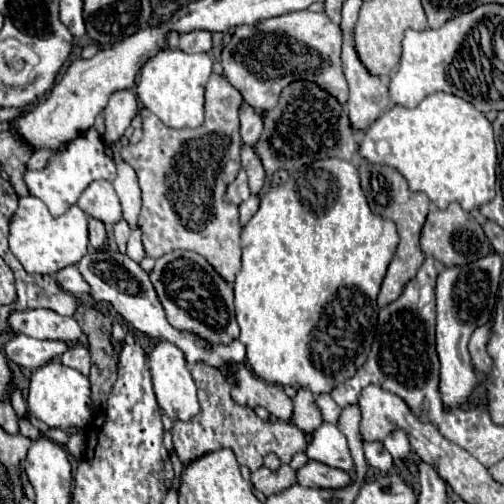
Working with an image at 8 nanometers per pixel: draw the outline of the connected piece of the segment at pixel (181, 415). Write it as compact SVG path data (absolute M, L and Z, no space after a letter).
M158 340L154 350L150 352L150 372L152 372L152 384L154 394L158 400L158 406L172 418L172 420L190 420L198 414L198 396L196 396L196 384L192 380L190 368L184 360L184 352L176 348L168 340Z

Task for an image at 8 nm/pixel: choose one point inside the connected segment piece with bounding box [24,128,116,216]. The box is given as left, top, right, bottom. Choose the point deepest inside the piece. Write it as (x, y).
(81, 161)

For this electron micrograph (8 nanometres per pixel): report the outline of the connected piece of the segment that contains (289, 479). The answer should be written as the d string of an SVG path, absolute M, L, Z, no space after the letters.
M282 464L278 470L270 470L270 468L262 466L256 472L252 472L250 482L264 496L270 496L270 494L282 492L284 488L296 484L296 472L288 464Z

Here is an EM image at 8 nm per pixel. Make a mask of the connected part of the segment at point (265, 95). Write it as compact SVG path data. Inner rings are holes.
M300 10L262 20L254 26L236 26L230 44L222 50L224 76L242 98L262 114L276 106L280 90L294 80L312 80L344 104L348 100L348 84L342 74L340 44L340 26L324 12Z

